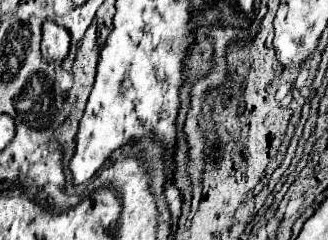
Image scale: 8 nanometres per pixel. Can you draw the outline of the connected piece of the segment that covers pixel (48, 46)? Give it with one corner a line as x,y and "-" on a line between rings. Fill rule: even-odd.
55,22
43,24
43,40
41,54
45,62
63,62
69,54
69,32

